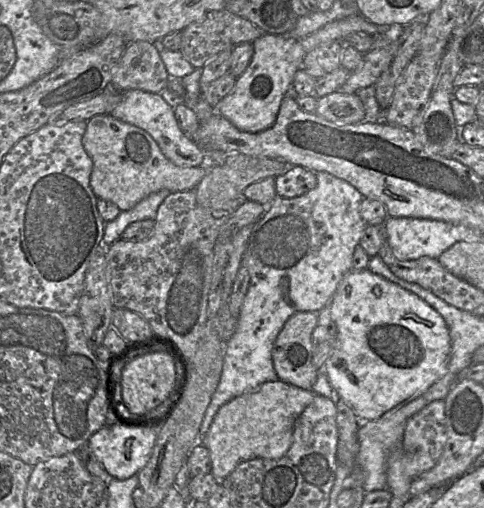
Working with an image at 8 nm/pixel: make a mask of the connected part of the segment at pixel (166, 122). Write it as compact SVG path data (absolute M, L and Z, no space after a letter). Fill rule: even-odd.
M137 89L122 92L122 101L110 113L113 117L149 133L165 157L175 165L182 168L201 165L204 160L203 150L181 130L175 117L174 108L163 99L160 93L150 93Z

